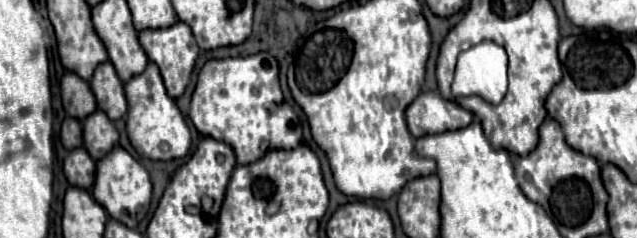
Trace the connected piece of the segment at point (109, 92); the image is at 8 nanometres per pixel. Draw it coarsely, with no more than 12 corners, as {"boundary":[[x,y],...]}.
{"boundary":[[110,61],[90,81],[98,109],[112,121],[126,115],[124,85]]}

